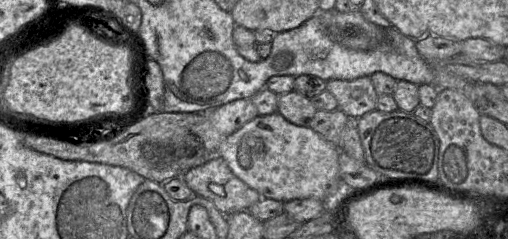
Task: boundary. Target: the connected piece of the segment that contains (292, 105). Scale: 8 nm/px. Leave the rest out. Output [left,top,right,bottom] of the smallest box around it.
[277,91,316,127]

